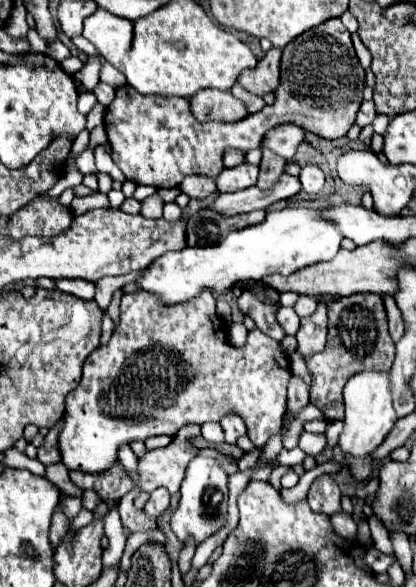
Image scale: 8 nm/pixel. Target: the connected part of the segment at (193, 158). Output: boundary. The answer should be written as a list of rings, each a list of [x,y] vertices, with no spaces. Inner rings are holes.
[[[331,18],[299,34],[299,38],[283,48],[281,84],[275,90],[275,104],[249,114],[243,122],[199,122],[191,116],[191,106],[185,98],[143,96],[131,86],[117,88],[117,96],[105,112],[107,138],[113,150],[111,158],[127,180],[155,188],[175,188],[189,174],[217,178],[223,170],[223,154],[227,148],[243,152],[259,148],[263,136],[285,122],[299,124],[307,132],[327,140],[347,136],[363,102],[363,86],[365,70],[355,56],[351,34],[341,18]],[[327,90],[333,102],[327,102]]]

